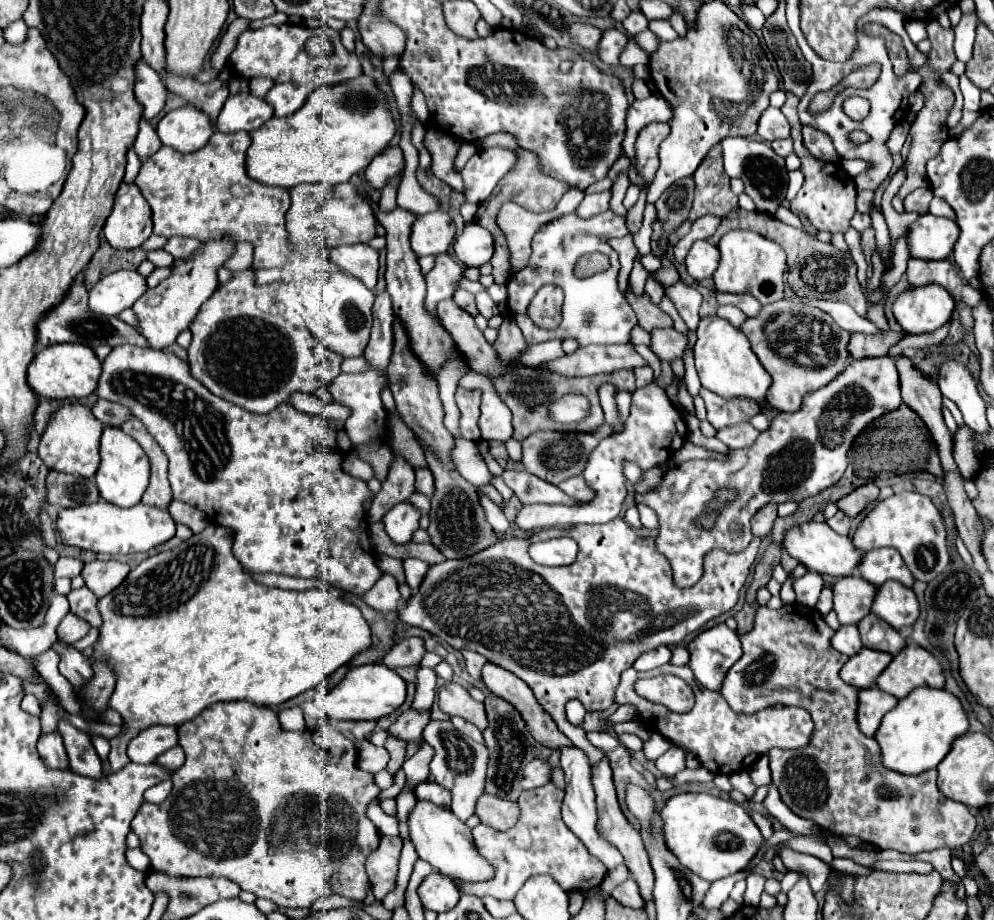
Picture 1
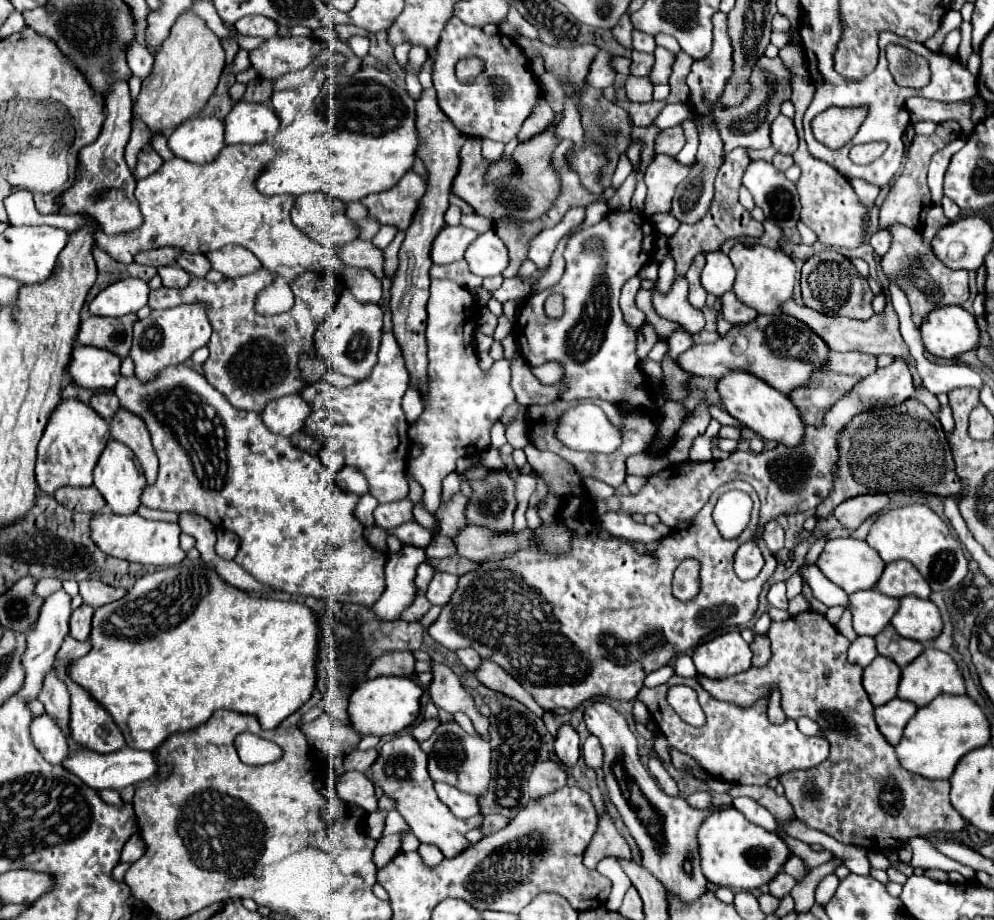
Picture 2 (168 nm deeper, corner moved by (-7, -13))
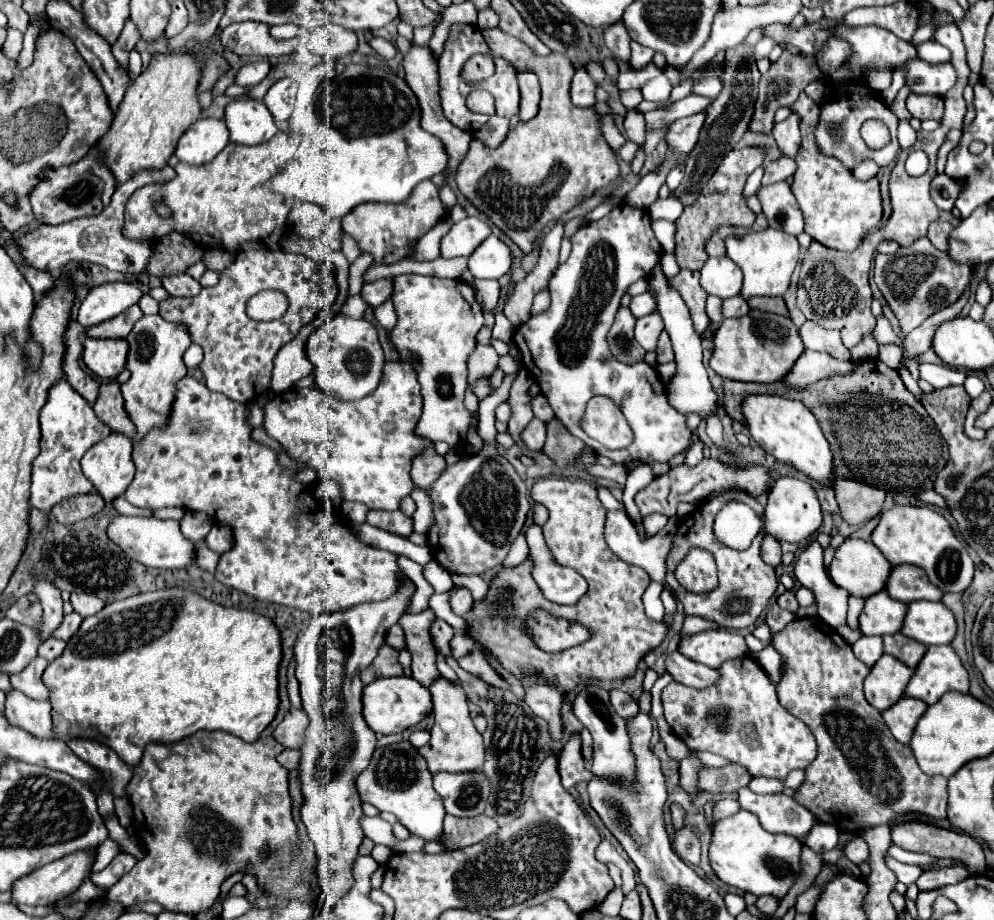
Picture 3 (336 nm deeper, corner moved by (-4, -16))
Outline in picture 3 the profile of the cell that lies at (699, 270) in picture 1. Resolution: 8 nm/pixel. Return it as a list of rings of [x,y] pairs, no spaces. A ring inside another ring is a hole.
[[[728,256],[708,258],[700,272],[702,272],[700,284],[708,294],[714,294],[720,298],[730,298],[740,294],[742,270],[736,264],[732,264]]]

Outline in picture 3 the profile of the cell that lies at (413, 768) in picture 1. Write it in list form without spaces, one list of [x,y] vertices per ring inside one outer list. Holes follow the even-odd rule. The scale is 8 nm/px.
[[[358,855],[353,865],[353,877],[357,886],[368,895],[371,888],[370,877],[377,870],[379,864],[371,855]]]

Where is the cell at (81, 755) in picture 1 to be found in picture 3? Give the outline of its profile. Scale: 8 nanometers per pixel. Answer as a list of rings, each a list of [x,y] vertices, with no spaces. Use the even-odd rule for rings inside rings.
[[[42,658],[32,660],[24,672],[10,676],[12,686],[34,700],[50,700],[50,688],[42,684],[42,672],[46,670],[46,664],[48,662]]]

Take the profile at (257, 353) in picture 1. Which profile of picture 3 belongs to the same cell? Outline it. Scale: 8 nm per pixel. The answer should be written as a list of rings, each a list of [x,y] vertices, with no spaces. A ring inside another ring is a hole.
[[[242,250],[238,252],[234,264],[230,268],[226,268],[220,274],[220,282],[212,288],[202,288],[202,292],[194,298],[166,298],[160,302],[160,316],[166,320],[174,320],[174,322],[184,322],[188,326],[188,332],[192,336],[192,342],[202,346],[204,350],[204,360],[200,364],[200,370],[204,374],[206,386],[212,392],[220,392],[224,396],[228,396],[230,400],[248,404],[252,400],[256,400],[256,396],[262,396],[266,392],[270,392],[270,380],[272,380],[272,370],[274,370],[274,358],[276,352],[290,342],[298,330],[304,324],[310,324],[314,320],[314,316],[322,310],[328,308],[338,294],[338,286],[336,286],[336,278],[334,272],[324,264],[324,262],[314,262],[302,254],[288,254],[282,250]],[[266,288],[274,288],[280,290],[288,296],[288,312],[280,318],[280,320],[272,320],[272,322],[256,322],[250,320],[246,316],[246,300],[254,294],[258,294],[260,290]]]

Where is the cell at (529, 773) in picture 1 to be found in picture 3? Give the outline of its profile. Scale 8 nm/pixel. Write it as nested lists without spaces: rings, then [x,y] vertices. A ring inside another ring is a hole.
[[[572,736],[566,742],[564,750],[558,754],[558,774],[566,790],[578,782],[588,782],[592,778],[592,772],[586,768],[586,762],[580,760],[580,754],[576,750],[580,750],[580,736]]]

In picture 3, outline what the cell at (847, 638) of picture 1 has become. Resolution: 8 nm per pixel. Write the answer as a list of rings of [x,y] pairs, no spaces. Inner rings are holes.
[[[862,636],[858,642],[852,644],[852,652],[866,666],[874,666],[876,660],[882,656],[882,638],[880,636]]]

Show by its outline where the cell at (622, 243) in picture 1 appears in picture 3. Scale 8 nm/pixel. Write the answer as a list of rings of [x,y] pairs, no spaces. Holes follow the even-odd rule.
[[[620,306],[616,312],[616,320],[608,332],[608,344],[616,360],[626,364],[636,364],[644,360],[644,348],[634,340],[636,318],[630,308]]]

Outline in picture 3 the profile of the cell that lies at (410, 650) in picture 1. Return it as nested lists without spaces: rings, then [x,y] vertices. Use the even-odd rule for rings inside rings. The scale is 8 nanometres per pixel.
[[[384,644],[376,656],[376,660],[370,664],[370,668],[366,668],[362,672],[362,682],[364,684],[370,684],[372,680],[376,678],[382,678],[382,676],[402,676],[404,670],[398,662],[398,650]]]

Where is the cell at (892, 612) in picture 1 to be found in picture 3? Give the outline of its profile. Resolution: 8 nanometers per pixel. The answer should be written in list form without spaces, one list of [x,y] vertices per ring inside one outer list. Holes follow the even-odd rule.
[[[910,602],[900,634],[926,646],[950,644],[956,634],[956,620],[942,602]]]

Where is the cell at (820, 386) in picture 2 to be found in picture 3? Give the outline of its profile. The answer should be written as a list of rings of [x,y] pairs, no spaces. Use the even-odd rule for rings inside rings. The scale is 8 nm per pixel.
[[[878,358],[858,362],[858,370],[850,376],[836,376],[836,378],[820,380],[806,388],[794,388],[794,386],[786,386],[782,382],[744,384],[744,382],[724,380],[724,410],[732,420],[742,422],[740,420],[742,418],[740,400],[742,400],[742,396],[748,396],[748,394],[778,394],[778,396],[784,396],[790,400],[800,400],[806,408],[810,408],[810,412],[816,416],[816,420],[830,444],[830,450],[834,452],[834,476],[830,476],[830,480],[834,480],[834,482],[840,478],[862,480],[866,484],[874,484],[876,488],[882,488],[888,492],[904,490],[910,494],[920,494],[926,488],[928,490],[934,488],[934,480],[936,480],[938,472],[948,462],[948,448],[946,448],[934,420],[928,416],[926,408],[922,406],[922,402],[906,390],[898,372],[888,368]]]

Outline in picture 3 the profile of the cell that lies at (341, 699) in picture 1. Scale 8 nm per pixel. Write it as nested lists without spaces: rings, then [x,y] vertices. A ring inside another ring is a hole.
[[[398,676],[398,678],[378,678],[364,686],[362,692],[362,716],[366,724],[376,734],[400,734],[402,730],[418,724],[424,716],[432,712],[430,690],[418,684],[414,678]]]

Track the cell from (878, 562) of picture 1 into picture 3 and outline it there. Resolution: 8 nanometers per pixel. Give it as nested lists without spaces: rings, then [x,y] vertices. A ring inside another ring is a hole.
[[[898,564],[892,568],[886,592],[894,600],[902,600],[904,604],[910,604],[914,600],[930,600],[938,602],[942,598],[942,590],[936,588],[928,578],[926,572],[912,564]]]

